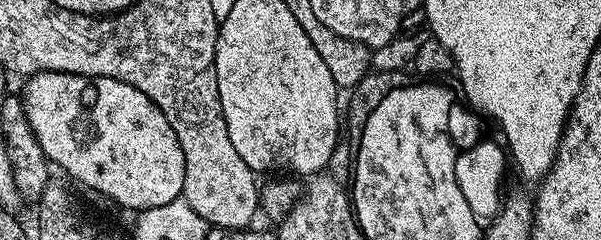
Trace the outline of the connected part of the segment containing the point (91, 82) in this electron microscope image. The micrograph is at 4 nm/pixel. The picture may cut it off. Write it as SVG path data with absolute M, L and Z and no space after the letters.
M51 69L39 71L29 78L26 90L20 93L28 123L50 163L57 164L82 185L111 197L126 209L141 211L164 207L182 196L184 187L184 151L172 131L172 123L156 107L144 91L111 77L81 77L57 73Z

